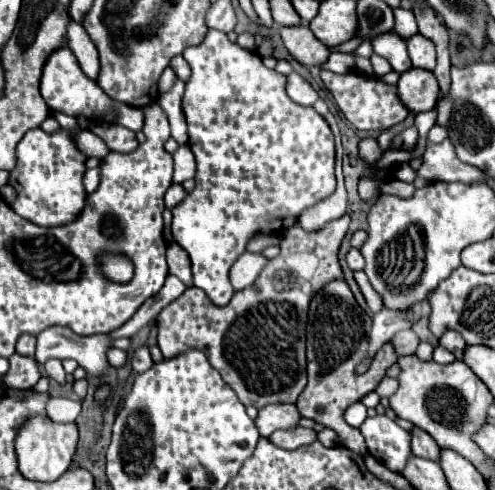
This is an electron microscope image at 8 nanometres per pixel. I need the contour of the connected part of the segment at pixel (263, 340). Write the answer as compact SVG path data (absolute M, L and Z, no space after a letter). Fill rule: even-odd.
M342 216L326 228L320 228L318 232L304 232L300 224L294 224L288 228L280 242L284 244L280 254L262 268L256 282L232 296L228 306L220 308L216 304L210 304L208 296L196 288L190 286L178 300L168 304L156 318L158 324L158 348L162 350L164 358L172 358L174 354L186 350L186 348L198 348L206 354L208 362L220 372L222 380L236 392L238 400L244 406L256 406L262 408L266 404L274 402L296 402L300 392L306 388L306 312L308 304L322 288L322 284L328 284L330 280L342 278L342 270L338 264L338 248L342 238L346 236L350 224L350 216Z

